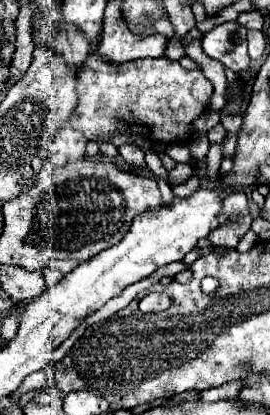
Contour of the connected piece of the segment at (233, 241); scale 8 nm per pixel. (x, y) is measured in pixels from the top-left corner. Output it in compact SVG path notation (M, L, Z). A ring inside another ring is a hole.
M237 191L228 194L223 200L221 218L217 230L209 232L209 242L213 246L235 248L241 236L251 228L251 210L244 192Z

